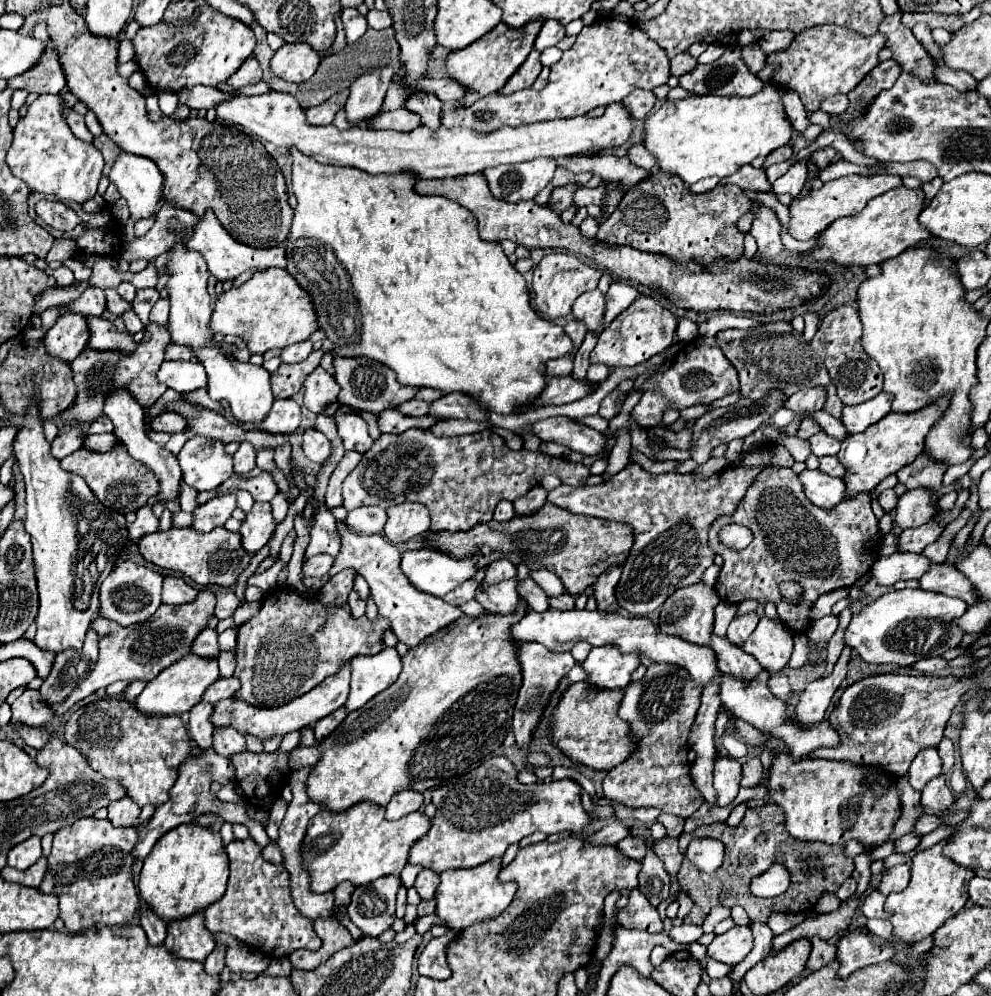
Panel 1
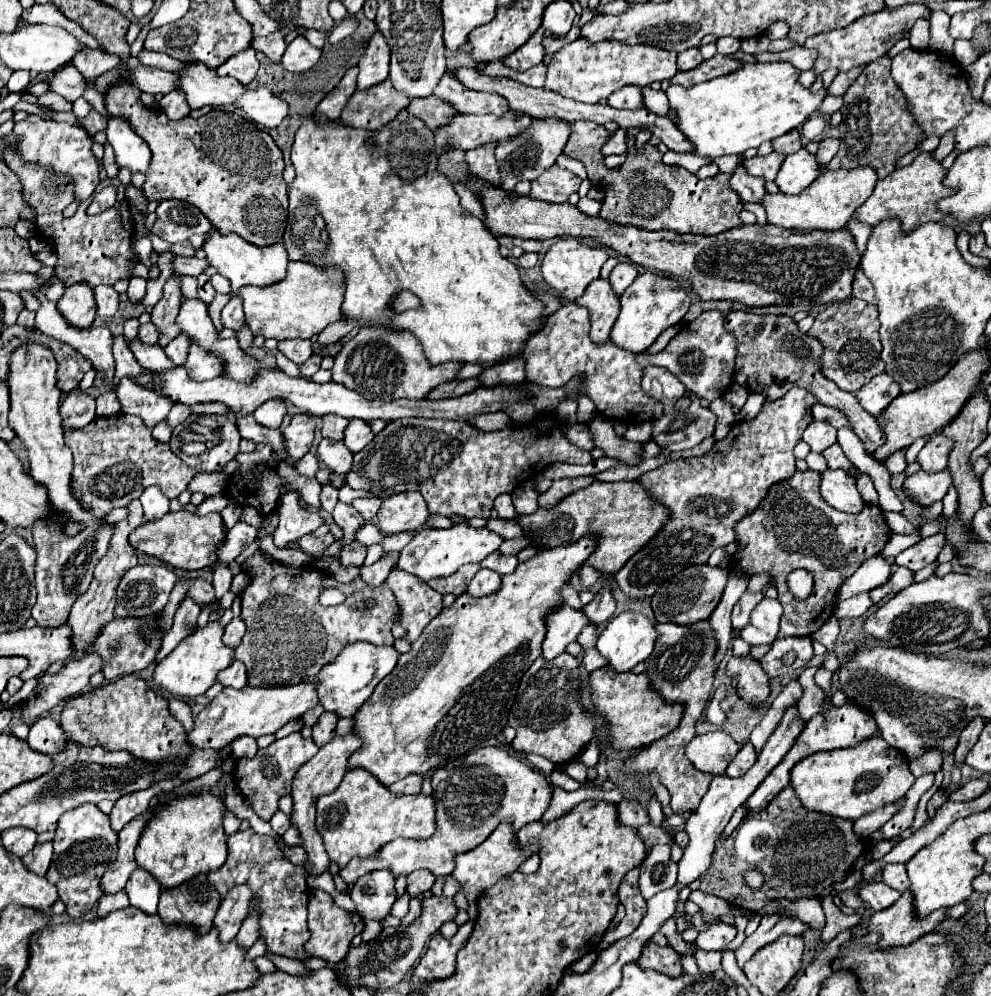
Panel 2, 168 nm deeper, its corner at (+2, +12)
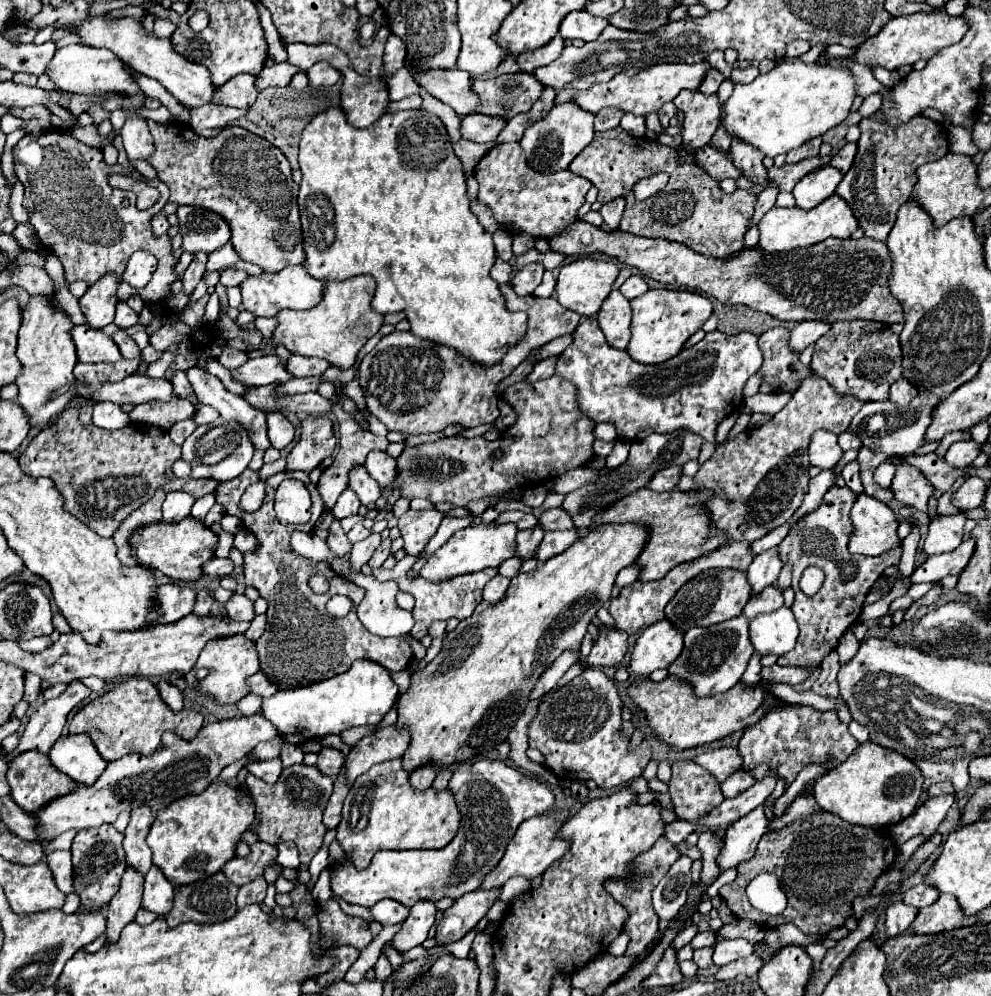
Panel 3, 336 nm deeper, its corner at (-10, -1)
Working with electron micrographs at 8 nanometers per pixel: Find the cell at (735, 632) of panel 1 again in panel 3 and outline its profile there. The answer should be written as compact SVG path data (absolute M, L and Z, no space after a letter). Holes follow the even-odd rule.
M772 584L772 586L766 586L762 592L754 594L754 596L748 600L748 604L744 606L744 612L742 612L742 614L744 614L748 620L752 620L752 618L756 618L758 614L768 614L768 612L774 612L774 610L782 608L782 604L784 604L782 590Z

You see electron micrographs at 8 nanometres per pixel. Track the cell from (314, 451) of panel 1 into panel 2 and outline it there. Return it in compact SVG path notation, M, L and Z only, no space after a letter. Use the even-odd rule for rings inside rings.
M322 439L318 445L318 457L324 461L324 465L336 473L348 473L352 465L352 453L344 445L344 441L332 441Z

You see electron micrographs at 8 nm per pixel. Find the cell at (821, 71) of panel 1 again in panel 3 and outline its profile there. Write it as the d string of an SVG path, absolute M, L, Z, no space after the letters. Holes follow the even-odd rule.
M944 10L916 12L916 14L910 14L910 16L898 16L898 18L892 18L888 22L888 26L884 26L876 36L872 36L864 42L858 48L858 54L854 56L854 60L864 64L864 66L870 66L870 68L882 66L882 68L888 68L888 70L896 70L904 64L914 64L918 60L932 58L932 54L936 54L938 50L960 42L966 32L968 32L966 18L948 16Z

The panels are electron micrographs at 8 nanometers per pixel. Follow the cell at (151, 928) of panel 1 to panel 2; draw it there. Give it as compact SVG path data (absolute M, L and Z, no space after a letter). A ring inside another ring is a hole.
M136 869L124 891L130 897L130 905L148 913L148 915L156 915L156 907L158 907L158 899L160 899L160 883L156 879L152 879L152 875L148 875L144 869Z

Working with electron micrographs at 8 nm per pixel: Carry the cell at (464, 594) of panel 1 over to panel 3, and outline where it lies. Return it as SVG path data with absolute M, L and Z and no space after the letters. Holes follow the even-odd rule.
M402 566L400 568L392 568L392 570L382 570L382 568L372 570L372 576L380 578L380 580L394 578L398 582L398 586L400 586L402 592L408 592L408 594L412 594L416 598L416 606L412 610L416 624L414 624L414 628L410 632L412 638L416 638L416 640L420 640L420 638L426 636L426 630L428 630L428 626L434 620L450 620L450 618L464 620L464 618L472 616L474 608L482 602L482 588L496 574L498 574L498 568L488 568L488 570L476 572L476 574L462 574L460 578L448 578L448 582L428 582L424 578L414 578L414 580L406 578Z

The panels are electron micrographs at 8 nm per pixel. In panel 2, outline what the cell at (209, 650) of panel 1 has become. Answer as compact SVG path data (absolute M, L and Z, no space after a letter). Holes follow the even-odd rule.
M188 597L180 603L180 607L178 607L178 611L176 611L176 617L174 617L174 627L172 627L172 631L164 637L164 641L162 641L162 647L160 647L160 651L156 653L156 659L154 659L154 665L160 661L160 659L164 659L186 635L190 635L190 633L194 633L194 629L198 627L196 625L196 621L198 621L198 615L200 615L200 607L198 605L194 605L192 601L188 601Z

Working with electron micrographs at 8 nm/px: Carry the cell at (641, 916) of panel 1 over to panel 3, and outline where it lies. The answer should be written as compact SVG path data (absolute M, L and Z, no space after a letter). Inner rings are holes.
M662 836L662 838L656 840L656 844L654 844L648 852L636 856L636 860L630 864L630 874L628 874L628 878L604 882L604 888L608 890L608 894L610 894L612 898L616 898L616 902L620 902L622 906L626 906L626 910L628 910L628 918L626 918L626 922L624 922L624 932L630 934L630 942L628 942L626 954L630 954L630 956L642 954L644 948L656 938L658 918L656 918L656 914L654 914L654 910L652 910L650 896L652 896L652 890L656 888L656 884L660 882L660 878L666 874L666 870L668 870L678 858L680 858L678 848Z

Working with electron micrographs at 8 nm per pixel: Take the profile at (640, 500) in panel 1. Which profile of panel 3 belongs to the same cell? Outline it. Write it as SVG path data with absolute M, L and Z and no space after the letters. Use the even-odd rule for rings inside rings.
M810 374L806 378L806 382L800 384L800 388L794 392L792 400L778 412L774 414L774 418L758 428L748 428L744 432L740 432L738 436L730 438L728 442L720 444L716 448L716 452L712 454L710 460L706 460L698 474L694 476L694 480L700 484L700 490L712 490L716 492L716 496L708 502L708 512L712 516L712 524L724 532L728 532L730 542L754 542L762 536L766 536L768 532L772 532L776 526L784 524L802 504L806 492L808 492L808 442L814 430L824 428L830 430L834 434L842 432L844 426L848 426L852 422L852 418L858 414L858 410L864 406L866 402L860 398L852 398L852 396L844 396L838 394L824 378Z

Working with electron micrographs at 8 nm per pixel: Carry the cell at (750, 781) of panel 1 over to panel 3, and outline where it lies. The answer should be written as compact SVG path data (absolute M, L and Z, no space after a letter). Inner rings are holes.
M738 770L736 774L728 776L728 780L724 780L724 782L720 784L720 790L722 790L724 798L734 798L734 796L742 794L744 790L748 790L752 784L754 784L752 774L744 772L744 770Z

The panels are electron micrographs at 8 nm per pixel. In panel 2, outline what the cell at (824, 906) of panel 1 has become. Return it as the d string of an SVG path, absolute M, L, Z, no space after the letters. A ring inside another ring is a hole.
M832 895L822 899L822 907L826 913L826 927L822 929L822 939L824 943L832 941L838 933L842 933L844 929L854 927L860 921L860 915L844 915L832 901Z

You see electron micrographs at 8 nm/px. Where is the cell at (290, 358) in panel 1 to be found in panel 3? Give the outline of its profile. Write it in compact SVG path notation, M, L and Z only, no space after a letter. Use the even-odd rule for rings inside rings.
M290 356L288 360L288 372L292 376L316 376L320 378L320 374L324 374L324 370L330 366L328 360L322 358L306 358L306 356Z

